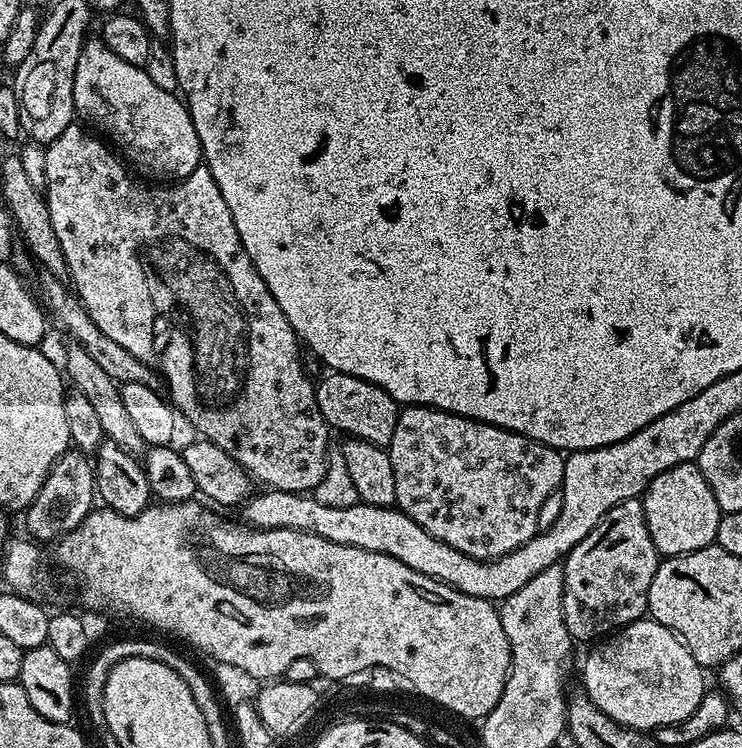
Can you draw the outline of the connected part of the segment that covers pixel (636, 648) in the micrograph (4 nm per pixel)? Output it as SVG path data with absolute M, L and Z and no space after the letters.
M645 618L625 624L593 648L582 668L583 691L603 713L620 725L636 731L652 732L652 729L662 726L681 725L692 713L699 711L704 696L704 670L694 661L685 644L657 620Z

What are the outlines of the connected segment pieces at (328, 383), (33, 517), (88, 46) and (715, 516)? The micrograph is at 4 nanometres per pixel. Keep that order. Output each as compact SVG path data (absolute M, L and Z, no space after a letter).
M329 371L328 376L315 381L318 410L322 410L322 418L329 429L345 432L345 437L356 437L368 443L387 446L390 438L394 438L394 426L400 417L400 408L396 400L386 394L384 388L366 382L362 378L354 378L350 374Z
M69 447L54 462L50 474L46 474L46 482L42 482L42 490L38 490L34 502L23 509L24 528L28 531L25 533L37 542L55 542L70 534L70 530L77 528L93 512L96 499L96 474L89 453Z
M85 39L77 69L74 70L73 98L75 111L81 117L84 115L89 120L87 123L97 133L107 137L117 149L125 148L128 151L126 160L133 169L141 168L146 175L157 176L160 179L157 181L160 182L179 182L194 174L196 168L201 167L200 139L198 130L194 130L188 105L183 99L178 98L176 92L167 92L154 86L154 82L144 68L130 66L130 62L118 58L118 54L114 54L105 46L103 39Z
M695 463L679 464L654 478L642 493L646 526L661 557L681 556L716 542L721 510Z

